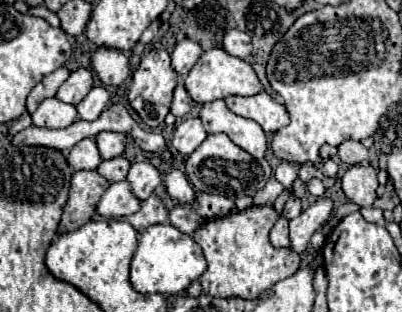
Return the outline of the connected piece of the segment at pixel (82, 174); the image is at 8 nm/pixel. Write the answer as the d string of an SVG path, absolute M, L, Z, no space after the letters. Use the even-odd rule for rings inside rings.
M79 170L71 178L69 200L63 210L61 230L71 232L83 226L93 218L97 202L103 192L109 188L109 182L97 170Z

